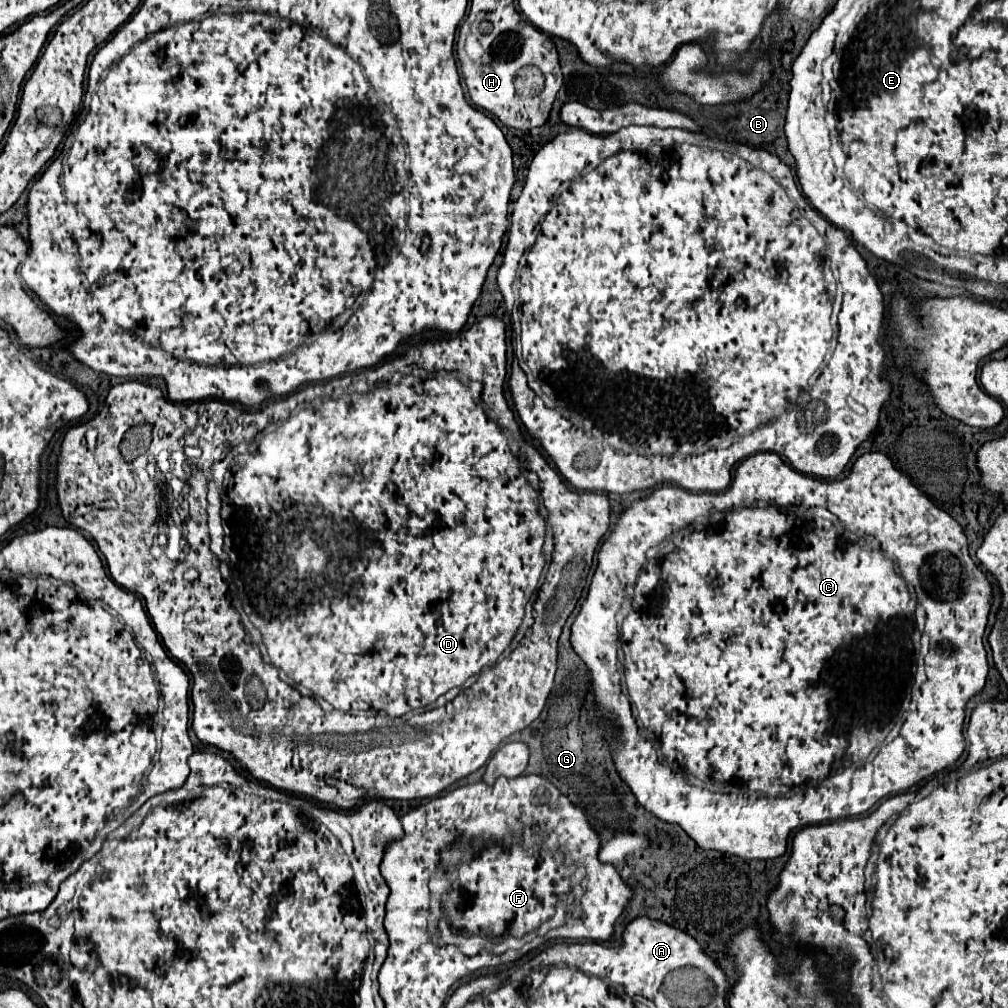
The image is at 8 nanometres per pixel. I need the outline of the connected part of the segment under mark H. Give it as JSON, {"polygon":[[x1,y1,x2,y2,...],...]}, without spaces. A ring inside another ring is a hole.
{"polygon":[[470,7,470,15,460,27,456,47,470,99,478,109,496,115,506,127,522,131,546,123,556,93,564,81,558,63,558,51,554,41,538,27,524,21,516,7],[526,65,536,65,546,77,544,91,528,99,518,97,514,89,518,69]]}

